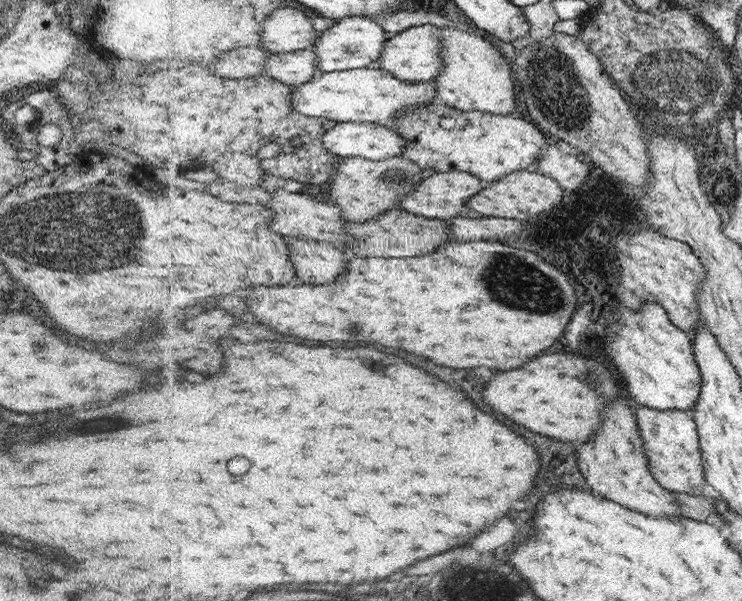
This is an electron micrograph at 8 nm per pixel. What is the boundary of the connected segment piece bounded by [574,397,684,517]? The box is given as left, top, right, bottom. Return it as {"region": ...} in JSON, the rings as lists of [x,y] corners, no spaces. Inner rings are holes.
{"region":[[[616,397],[604,407],[602,424],[594,431],[592,438],[586,439],[582,446],[576,448],[576,464],[590,488],[612,502],[621,503],[652,517],[684,517],[677,500],[666,490],[650,470],[650,456],[646,454],[645,440],[637,418],[626,405],[626,398]]]}

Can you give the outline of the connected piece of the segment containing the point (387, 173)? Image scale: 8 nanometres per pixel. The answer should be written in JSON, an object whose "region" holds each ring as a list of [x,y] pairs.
{"region":[[[404,156],[381,161],[350,157],[339,160],[335,174],[325,191],[330,193],[334,205],[341,207],[344,217],[350,221],[366,222],[399,208],[404,197],[414,191],[422,179],[423,169],[418,168],[414,160]]]}

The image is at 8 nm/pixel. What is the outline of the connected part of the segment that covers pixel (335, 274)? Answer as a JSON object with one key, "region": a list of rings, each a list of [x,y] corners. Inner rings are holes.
{"region":[[[292,239],[290,250],[300,281],[314,285],[336,283],[352,261],[351,256],[330,241]]]}

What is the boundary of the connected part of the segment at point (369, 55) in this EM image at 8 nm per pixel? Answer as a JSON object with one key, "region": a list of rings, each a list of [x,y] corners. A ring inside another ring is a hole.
{"region":[[[366,15],[340,19],[332,28],[322,32],[318,43],[312,48],[316,50],[320,60],[318,66],[322,68],[323,73],[377,66],[386,50],[386,41],[390,40],[386,32],[373,17]]]}

